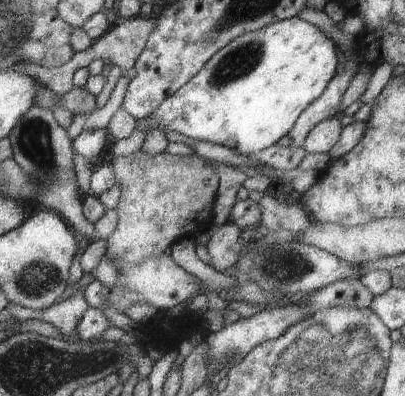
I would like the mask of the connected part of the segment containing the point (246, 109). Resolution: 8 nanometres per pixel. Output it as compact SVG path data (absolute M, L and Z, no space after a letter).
M297 16L282 21L275 21L273 24L264 26L259 30L255 30L250 33L242 34L237 38L234 38L231 42L228 42L223 48L220 48L209 60L204 64L204 67L193 76L191 80L188 80L177 92L174 92L171 96L165 97L165 100L150 114L149 117L142 118L138 121L138 125L145 127L147 130L151 128L153 123L157 123L158 127L166 130L166 133L171 130L176 130L189 138L195 138L199 141L207 141L212 144L221 144L231 148L231 150L240 150L245 154L253 154L269 148L272 144L277 143L280 138L288 135L291 128L295 124L297 118L313 102L321 93L324 92L325 87L328 86L330 80L337 72L338 56L336 53L337 44L335 41L327 36L319 27L313 25L304 19Z

